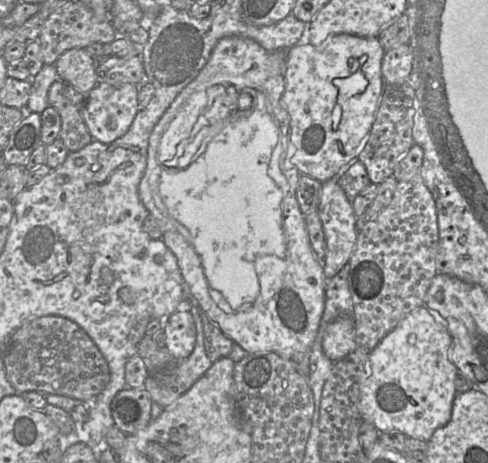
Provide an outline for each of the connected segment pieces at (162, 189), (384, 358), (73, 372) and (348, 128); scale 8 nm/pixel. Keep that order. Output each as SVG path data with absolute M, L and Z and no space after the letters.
M245 88L244 92L245 93L241 94L247 94L250 97L252 96L254 98L254 100L253 98L251 100L252 112L247 116L237 117L233 121L228 123L216 136L211 139L211 141L207 145L205 152L200 155L195 161L193 161L187 168L177 171L171 171L160 165L160 173L157 185L157 193L165 209L165 213L160 213L161 221L157 221L161 232L166 233L166 230L169 230L169 228L166 228L166 223L164 220L165 214L169 215L169 218L179 221L180 225L190 233L193 239L193 246L199 254L202 261L202 266L204 267L204 274L207 284L209 285L209 287L211 287L211 289L219 291L224 296L226 301L230 304L233 310L239 310L240 307L246 303L249 303L251 306L266 305L266 303L255 302L260 294L260 284L255 269L255 261L257 257L261 255L275 255L280 258L286 257L288 259L289 254L287 251L290 251L291 247L290 244L287 243L287 239L293 239L289 238L293 236L288 236L287 227L286 232L284 232L283 228L285 227L285 224L283 224L282 220L283 193L280 187L268 175L268 167L271 156L278 142L278 130L272 117L266 110L264 96L256 90L250 88Z
M421 305L409 312L397 326L372 350L369 352L369 362L371 366L370 374L362 381L360 387L359 408L363 417L363 422L370 422L379 432L397 430L408 437L421 439L428 442L433 433L440 427L446 425L451 419L452 406L455 395L455 378L457 367L450 358L452 338L446 326L431 312L425 305Z
M42 316L19 328L9 339L4 351L6 375L19 393L36 391L74 398L80 402L97 397L110 381L110 370L99 348L75 322L61 316Z
M337 34L329 37L320 46L298 43L284 53L286 73L283 107L289 115L291 142L294 146L291 163L301 174L323 183L336 177L344 165L357 159L369 135L384 88L384 49L378 37Z

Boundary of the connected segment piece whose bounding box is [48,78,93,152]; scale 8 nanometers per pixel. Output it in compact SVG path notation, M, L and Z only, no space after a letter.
M58 78L48 91L48 102L60 114L60 138L70 152L81 150L93 141L84 121L86 97Z

